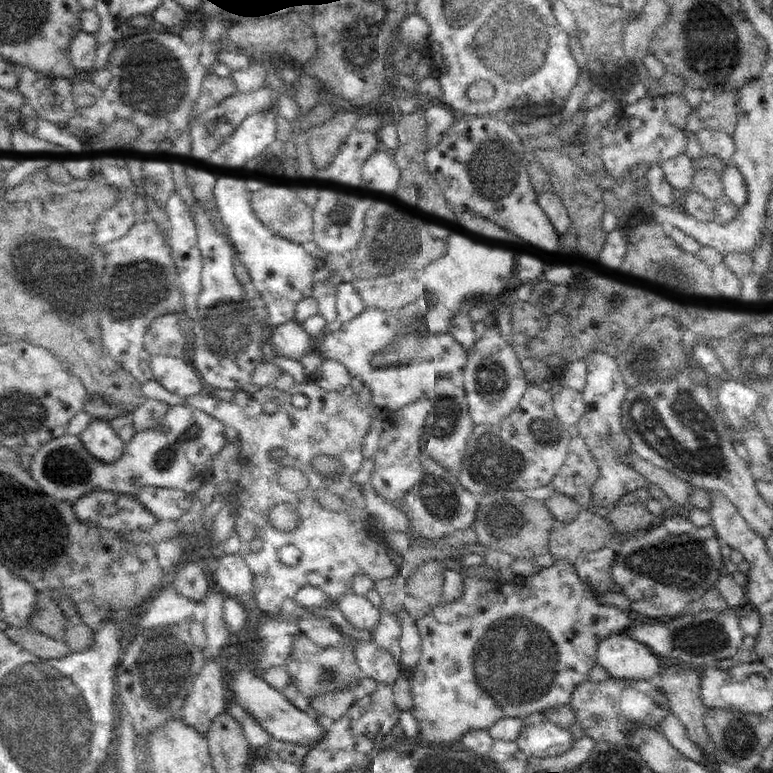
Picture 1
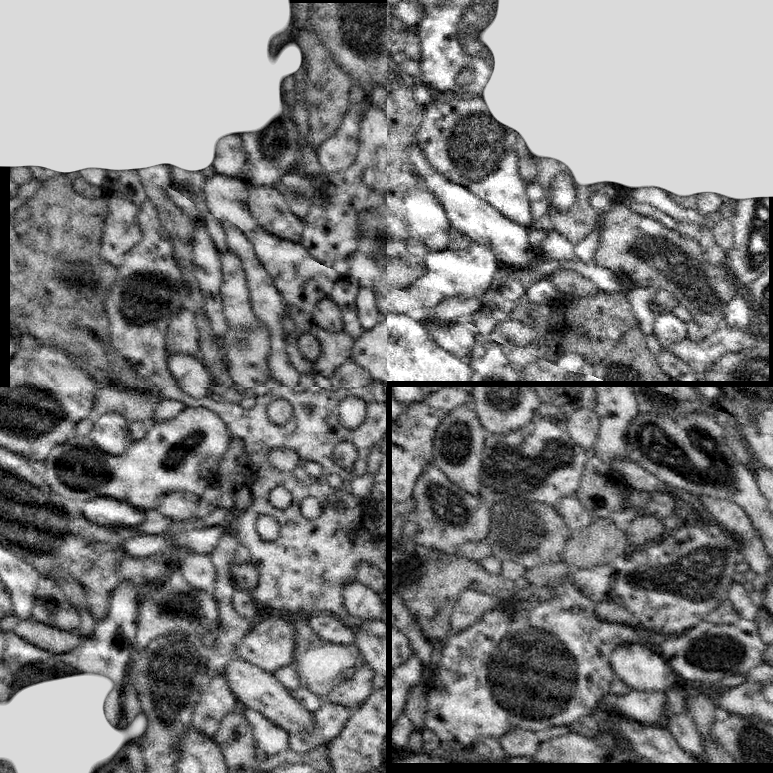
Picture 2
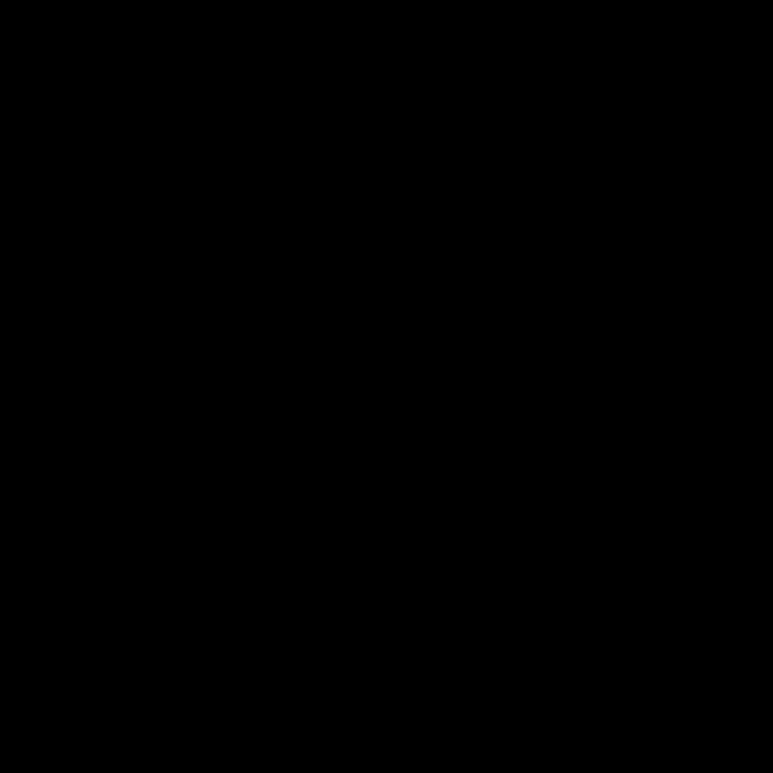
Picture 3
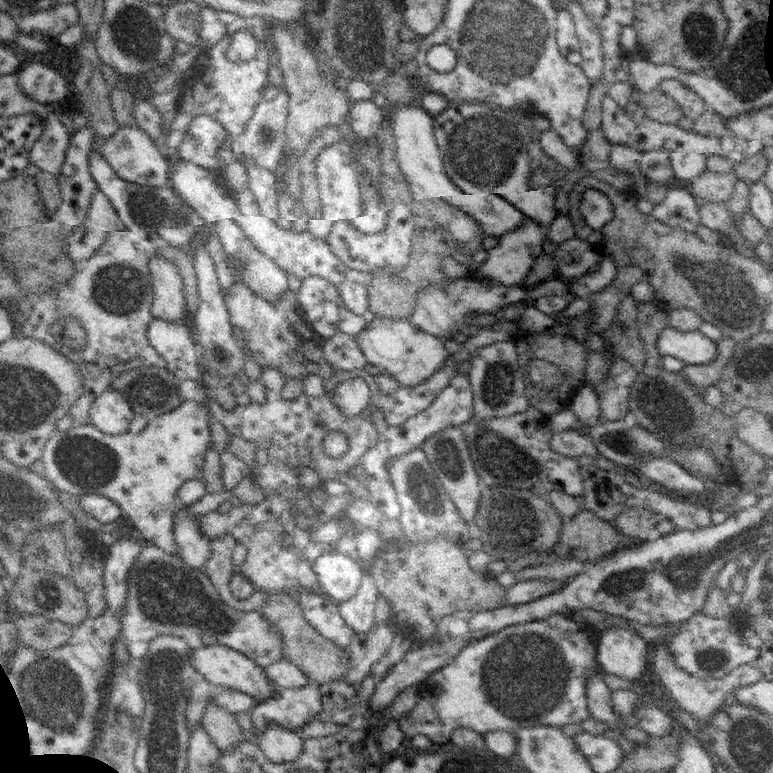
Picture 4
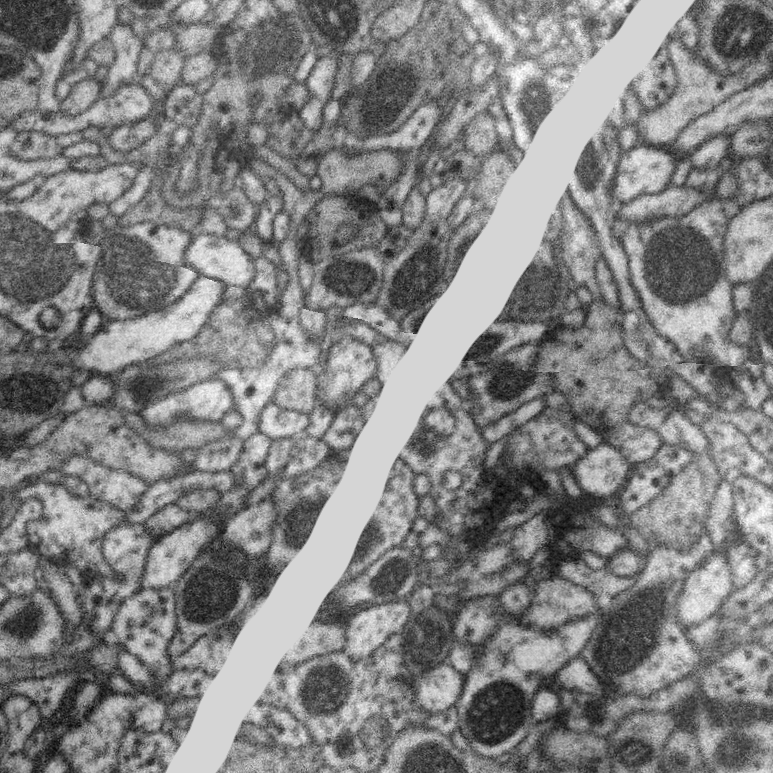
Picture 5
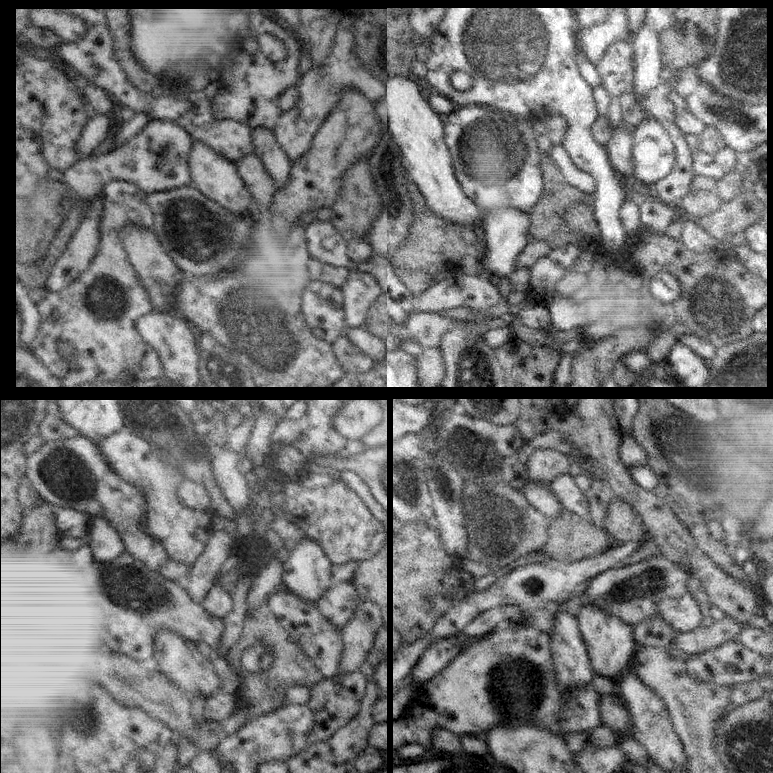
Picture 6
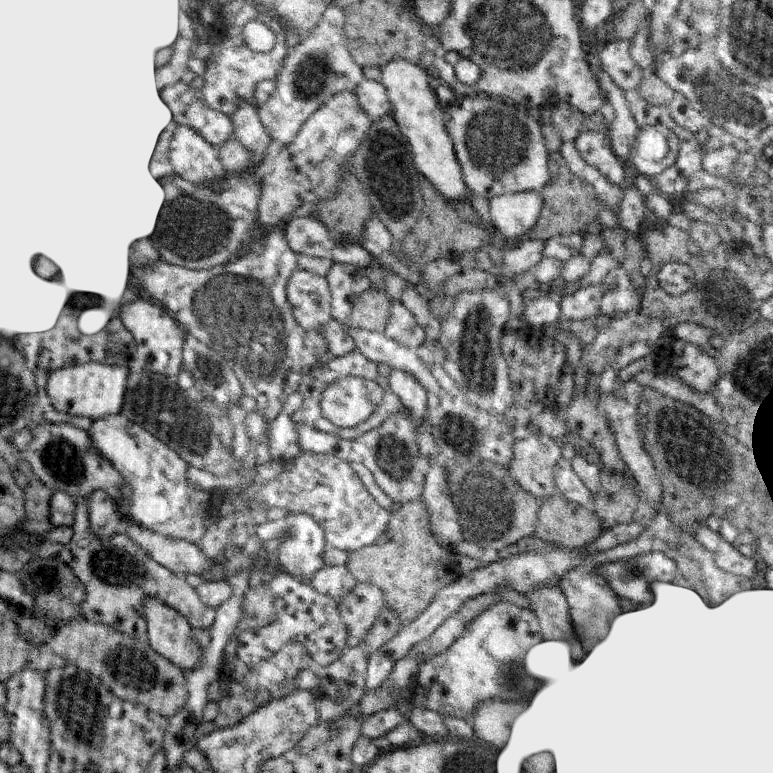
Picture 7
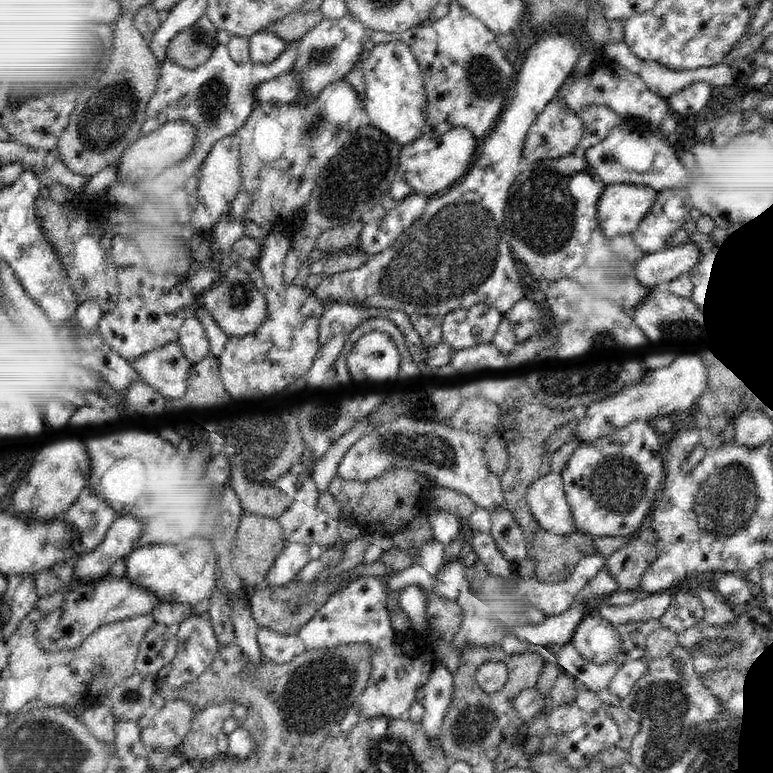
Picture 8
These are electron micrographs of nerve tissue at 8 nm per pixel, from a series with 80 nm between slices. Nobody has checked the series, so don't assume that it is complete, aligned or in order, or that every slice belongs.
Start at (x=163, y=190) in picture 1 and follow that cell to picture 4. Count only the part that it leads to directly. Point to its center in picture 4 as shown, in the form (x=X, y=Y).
(x=137, y=158)

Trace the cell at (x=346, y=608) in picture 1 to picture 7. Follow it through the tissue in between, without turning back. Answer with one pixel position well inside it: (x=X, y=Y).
(x=302, y=549)

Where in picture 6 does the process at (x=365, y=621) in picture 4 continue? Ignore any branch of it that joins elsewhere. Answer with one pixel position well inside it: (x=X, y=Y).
(x=341, y=602)

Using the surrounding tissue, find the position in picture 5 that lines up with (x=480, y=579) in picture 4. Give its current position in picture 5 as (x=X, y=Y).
(x=590, y=314)

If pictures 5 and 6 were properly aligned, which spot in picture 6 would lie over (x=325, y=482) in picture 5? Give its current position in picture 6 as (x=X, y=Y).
(x=296, y=341)

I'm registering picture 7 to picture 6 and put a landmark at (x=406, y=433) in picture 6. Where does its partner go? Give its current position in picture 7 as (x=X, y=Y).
(x=400, y=421)

